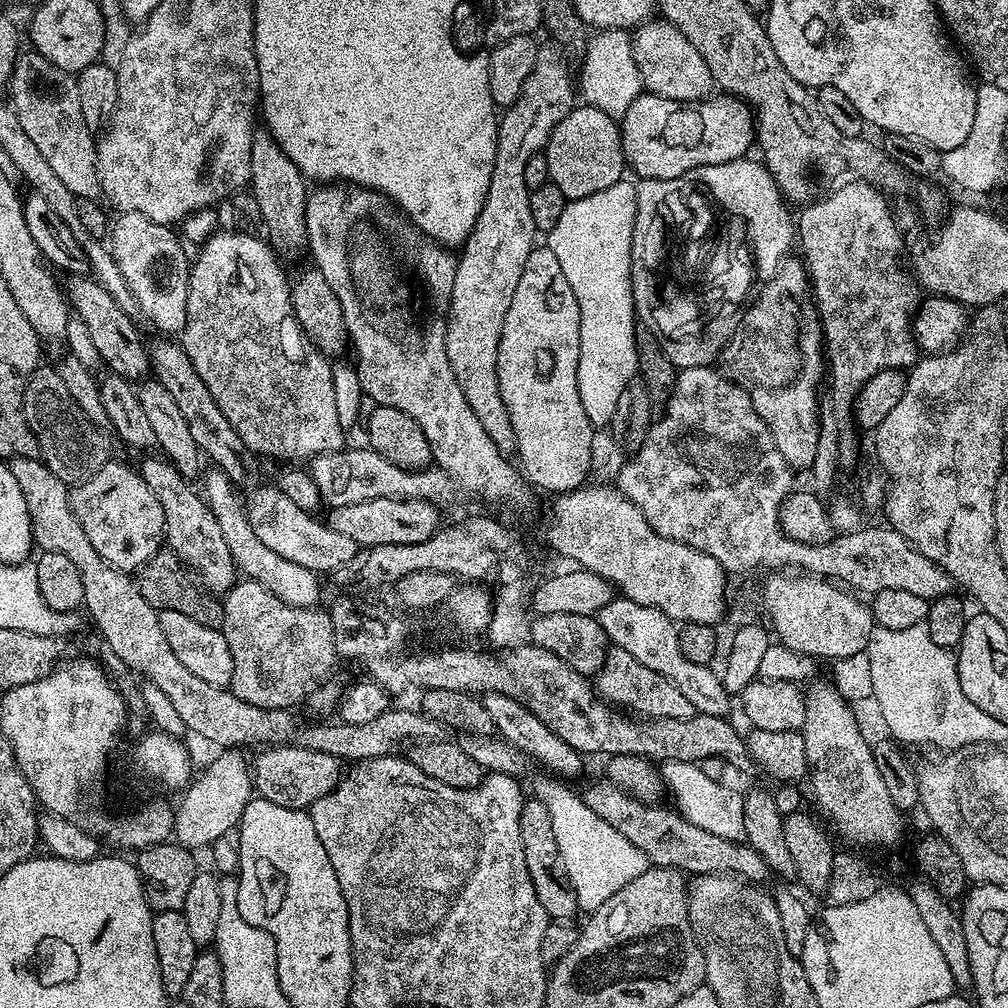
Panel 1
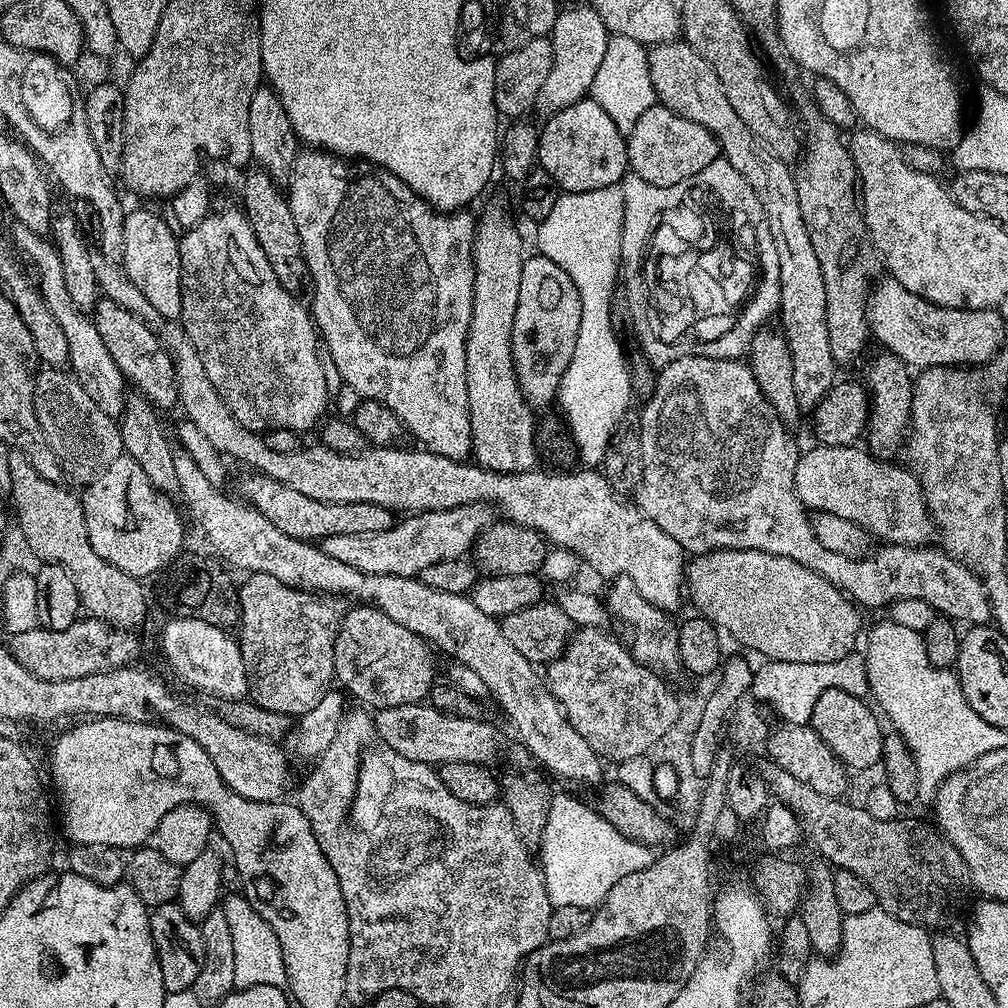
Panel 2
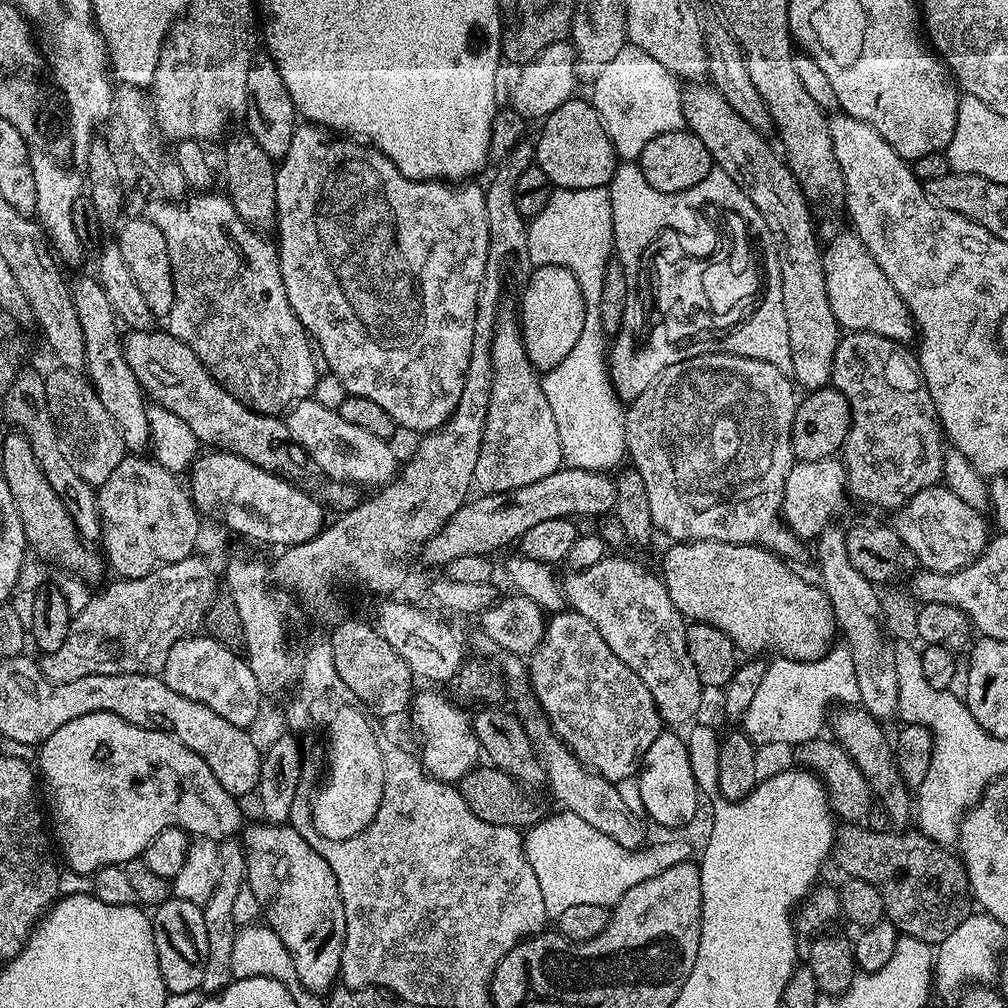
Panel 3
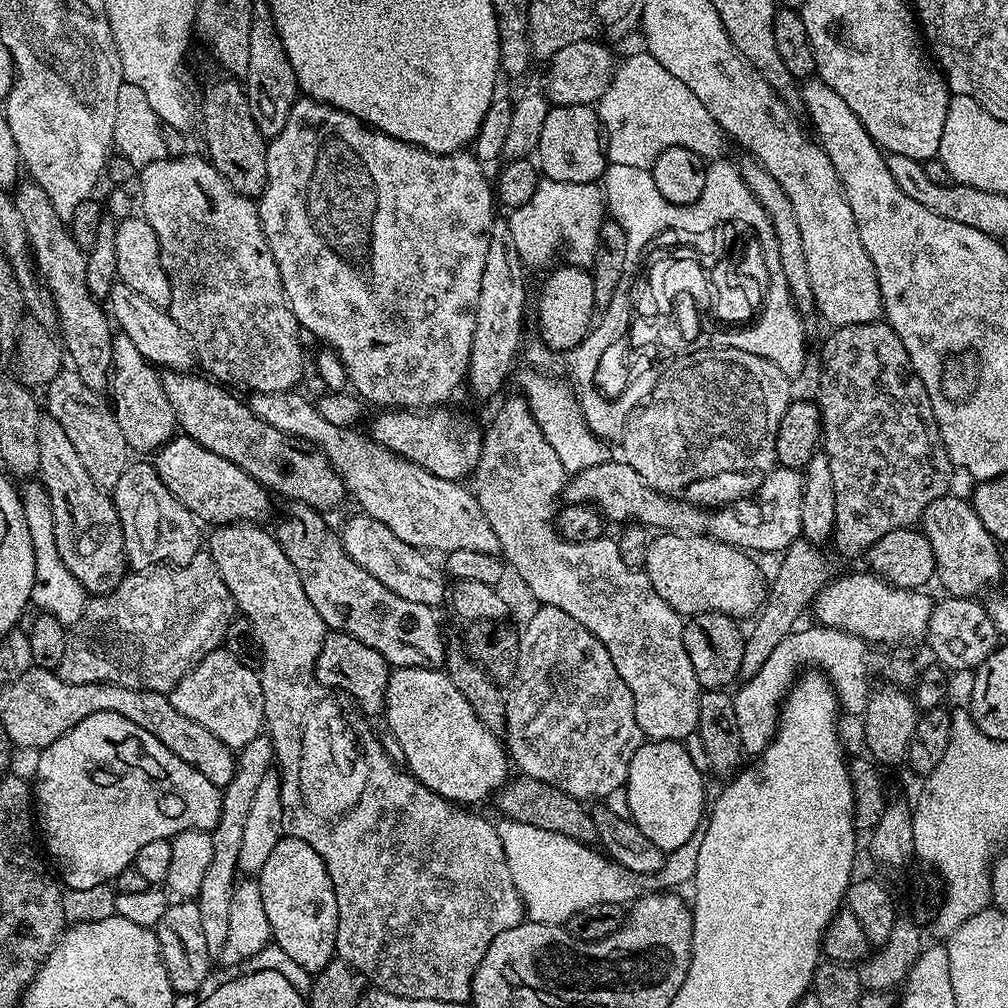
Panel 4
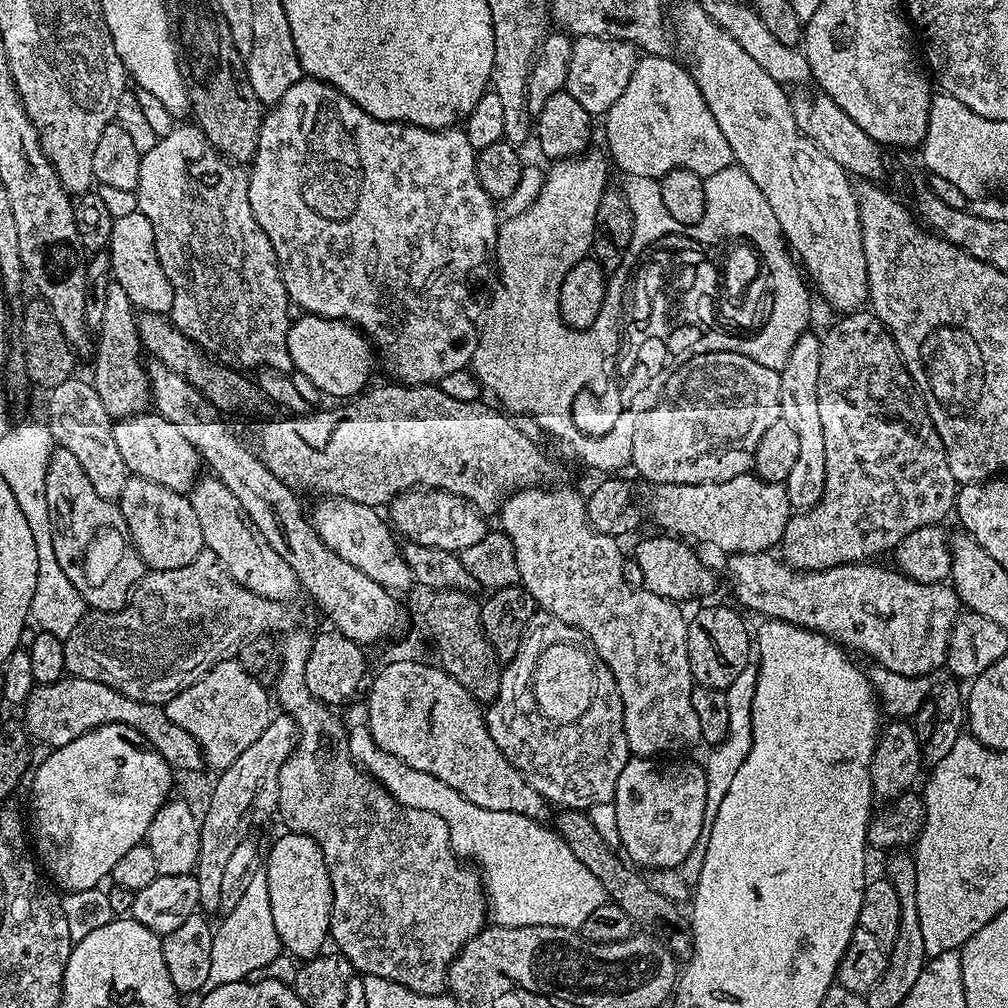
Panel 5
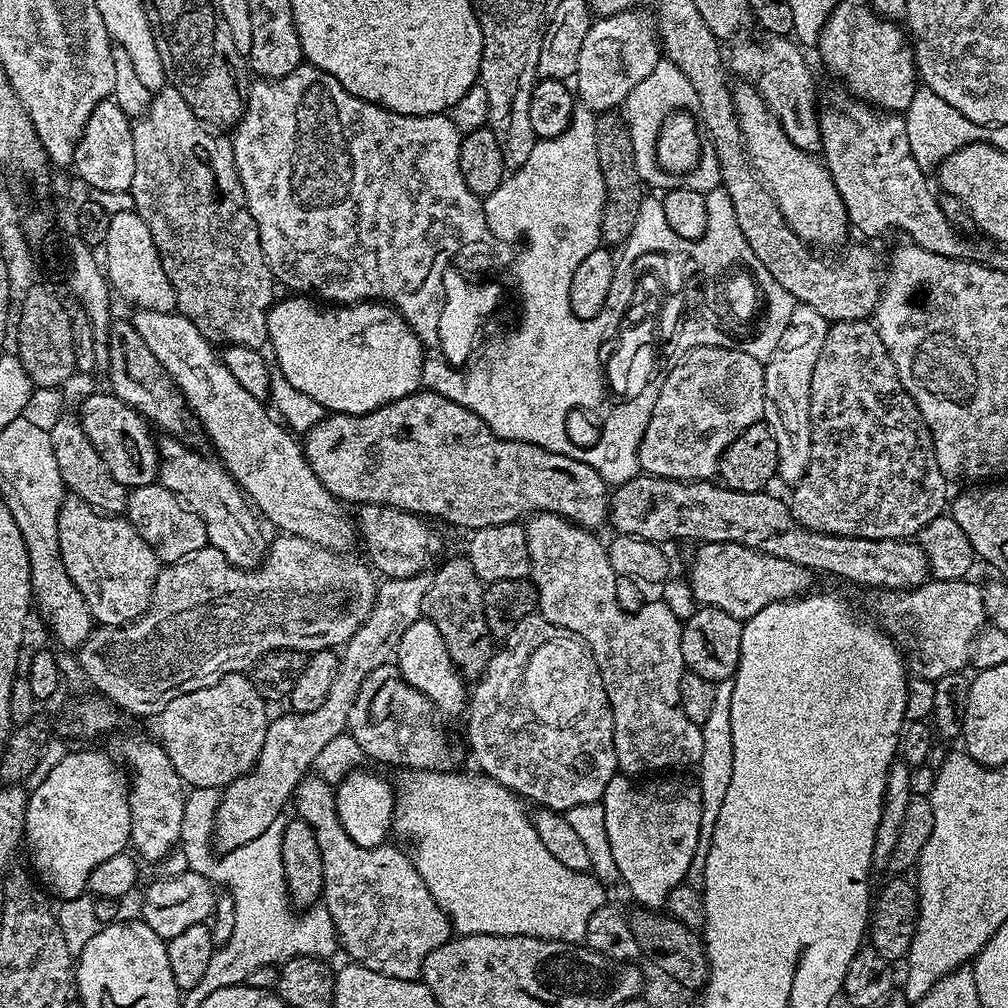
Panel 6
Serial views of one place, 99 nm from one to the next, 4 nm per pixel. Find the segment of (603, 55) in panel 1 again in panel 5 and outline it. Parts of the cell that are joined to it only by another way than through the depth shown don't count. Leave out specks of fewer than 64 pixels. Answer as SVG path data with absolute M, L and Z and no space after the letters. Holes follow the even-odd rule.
M641 55L634 66L634 74L630 74L626 90L622 90L618 102L610 106L602 123L604 136L608 139L607 155L613 165L616 163L621 168L625 177L642 175L659 181L670 170L685 168L705 178L734 164L730 142L726 142L718 122L714 122L714 114L710 114L710 106L706 106L706 98L702 98L692 73L671 55Z

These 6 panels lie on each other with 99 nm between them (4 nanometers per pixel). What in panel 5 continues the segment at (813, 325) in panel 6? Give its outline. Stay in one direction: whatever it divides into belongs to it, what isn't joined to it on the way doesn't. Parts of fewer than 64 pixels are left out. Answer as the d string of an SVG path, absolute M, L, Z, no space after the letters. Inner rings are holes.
M805 332L797 340L780 371L780 415L798 434L798 458L783 486L793 509L807 510L824 497L826 486L826 446L822 438L822 418L818 418L818 372L821 339Z

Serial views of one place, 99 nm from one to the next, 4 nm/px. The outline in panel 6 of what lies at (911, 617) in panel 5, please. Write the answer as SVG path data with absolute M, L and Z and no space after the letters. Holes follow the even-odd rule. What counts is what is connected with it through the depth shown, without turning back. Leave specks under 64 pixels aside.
M700 544L696 557L692 560L692 573L688 576L688 584L692 587L692 596L697 605L705 608L717 608L730 614L741 622L749 620L758 610L770 606L779 600L795 600L813 587L814 573L810 568L803 568L794 562L786 562L786 558L771 556L741 544ZM968 578L929 579L917 588L880 590L875 593L875 619L889 636L902 645L907 667L913 677L935 682L944 676L965 671L964 664L966 668L976 635L986 624L983 587L970 581Z

